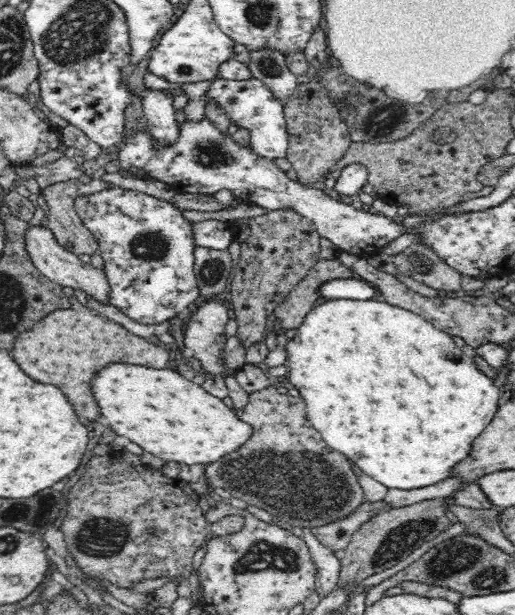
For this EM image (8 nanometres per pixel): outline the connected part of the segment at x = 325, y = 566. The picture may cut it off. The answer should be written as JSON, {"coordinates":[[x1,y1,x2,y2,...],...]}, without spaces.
{"coordinates":[[303,527,302,531,310,556,316,566,315,591,320,599,324,599,339,585,341,561,336,558,331,549,316,539,310,528]]}

